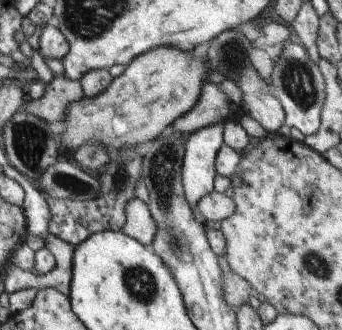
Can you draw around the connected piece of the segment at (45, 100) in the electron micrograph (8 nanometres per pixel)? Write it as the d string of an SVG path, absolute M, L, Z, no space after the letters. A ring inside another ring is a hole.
M64 75L54 77L46 86L44 96L38 100L28 100L27 112L41 117L45 122L65 121L70 106L82 101L85 93L81 80L71 80Z

